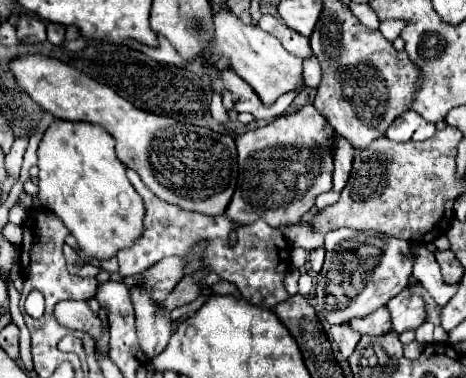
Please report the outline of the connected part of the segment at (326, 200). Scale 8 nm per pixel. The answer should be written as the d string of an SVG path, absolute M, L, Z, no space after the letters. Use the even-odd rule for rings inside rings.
M327 192L327 194L321 194L319 198L317 198L317 202L315 202L315 206L317 206L317 210L325 210L325 208L329 208L329 206L333 206L335 202L339 200L339 194L337 192Z

